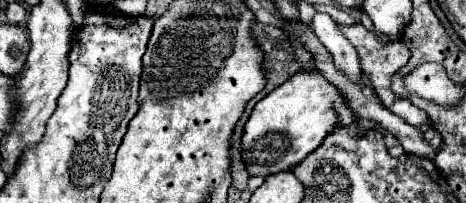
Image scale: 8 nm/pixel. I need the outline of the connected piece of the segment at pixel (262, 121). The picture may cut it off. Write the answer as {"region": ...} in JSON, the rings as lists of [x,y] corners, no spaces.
{"region":[[[299,71],[283,85],[275,87],[255,107],[245,123],[241,137],[241,159],[245,171],[253,177],[267,177],[279,171],[287,171],[301,163],[321,141],[335,129],[335,125],[349,125],[353,113],[345,105],[339,91],[325,81],[323,75]]]}

